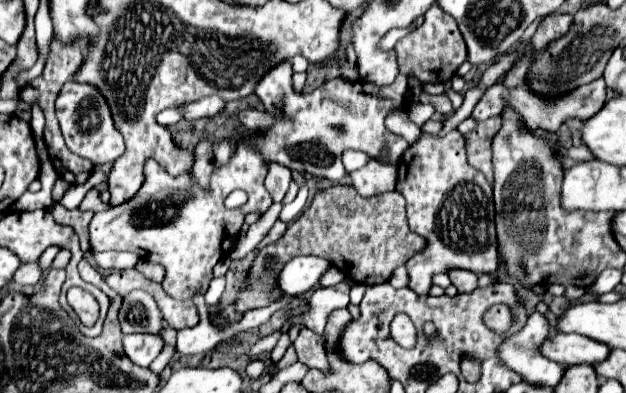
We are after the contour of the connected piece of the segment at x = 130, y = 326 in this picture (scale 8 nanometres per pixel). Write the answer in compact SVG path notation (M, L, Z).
M132 290L128 296L122 298L118 320L124 334L130 332L162 334L164 328L162 312L156 300L144 290Z

